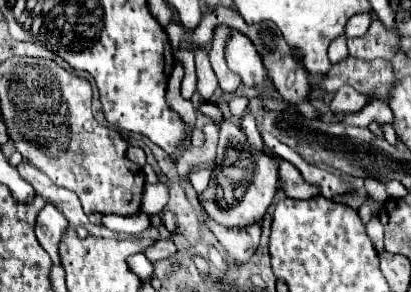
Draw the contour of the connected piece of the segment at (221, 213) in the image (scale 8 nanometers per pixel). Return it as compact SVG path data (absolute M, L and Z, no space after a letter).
M225 124L221 126L223 132L227 130L227 142L233 142L233 148L235 148L235 150L245 152L245 154L249 156L251 164L253 164L253 178L251 178L251 182L249 182L249 188L247 188L243 194L239 194L239 196L233 198L233 206L221 208L221 206L219 206L219 200L216 200L216 182L211 181L207 189L199 194L199 200L202 206L205 206L209 218L215 220L217 224L221 224L221 226L225 226L225 228L247 228L247 226L251 226L251 224L259 224L259 222L261 222L263 214L267 212L267 208L269 208L269 204L271 204L271 200L273 200L273 196L275 196L277 182L279 182L279 178L277 178L277 160L269 154L269 150L267 150L265 154L251 150L251 148L247 146L247 140L245 140L243 130L241 130L239 126L235 126L235 124L233 124L231 128L233 128L233 130L229 130L229 126L225 126Z

